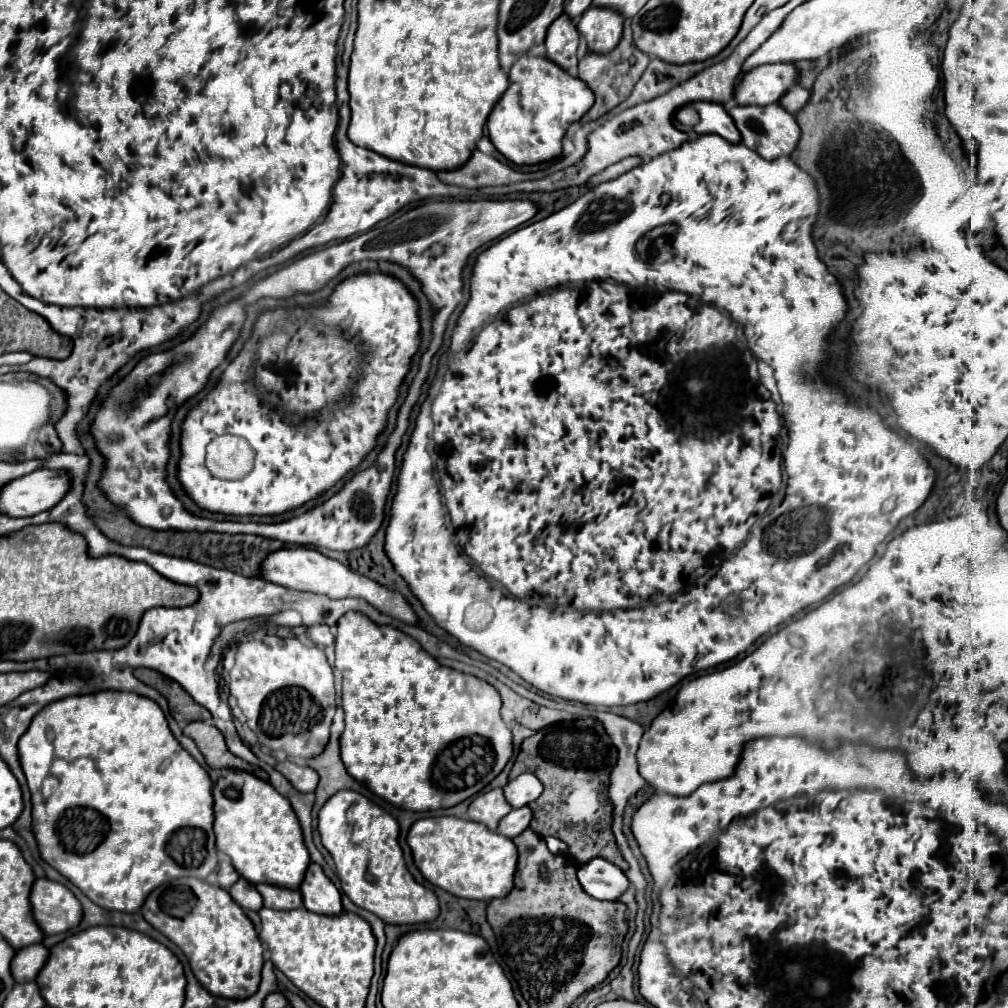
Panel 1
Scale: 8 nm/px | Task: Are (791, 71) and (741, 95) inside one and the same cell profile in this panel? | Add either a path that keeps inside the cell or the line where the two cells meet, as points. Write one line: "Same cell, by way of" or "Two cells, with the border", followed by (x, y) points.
Same cell, by way of (773, 70), (747, 88)

